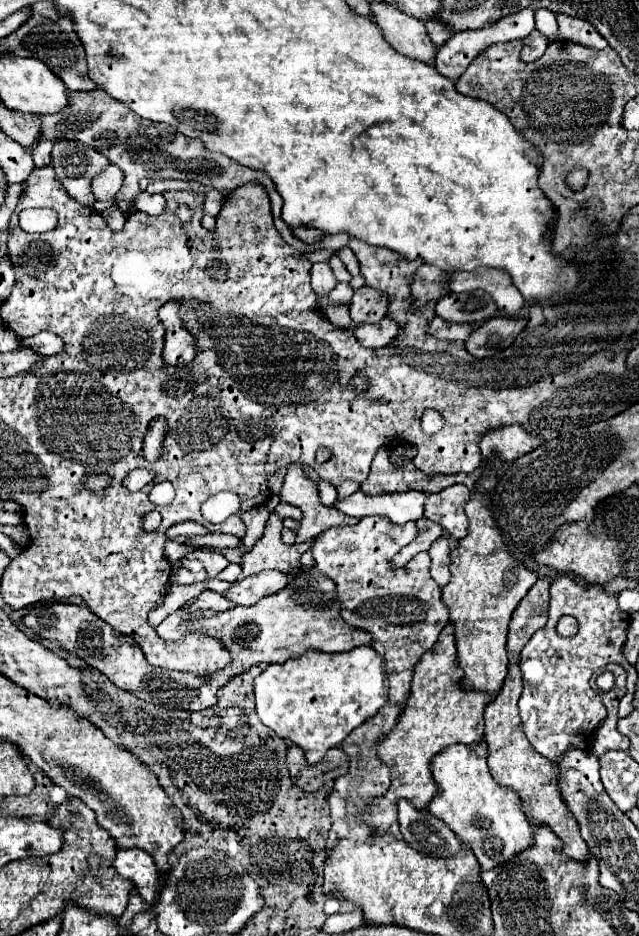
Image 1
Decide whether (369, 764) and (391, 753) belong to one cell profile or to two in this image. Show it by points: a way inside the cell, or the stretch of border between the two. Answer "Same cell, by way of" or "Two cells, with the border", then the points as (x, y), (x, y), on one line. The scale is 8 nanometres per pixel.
Two cells, with the border (371, 804), (387, 794), (391, 785), (390, 768), (384, 763), (383, 759), (380, 759), (377, 742), (396, 728), (399, 715)

